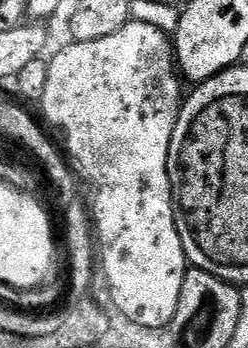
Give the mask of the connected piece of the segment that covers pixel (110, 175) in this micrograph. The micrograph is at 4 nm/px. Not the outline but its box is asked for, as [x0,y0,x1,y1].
[39,21,190,329]

